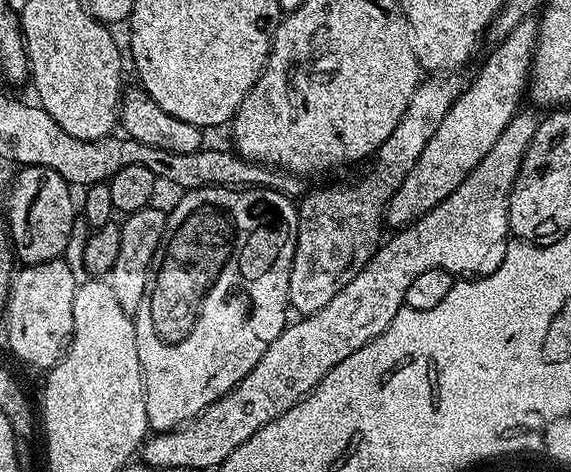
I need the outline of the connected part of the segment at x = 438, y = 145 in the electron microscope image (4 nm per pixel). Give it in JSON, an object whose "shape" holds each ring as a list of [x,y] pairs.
{"shape":[[[535,18],[523,19],[510,29],[510,33],[495,44],[488,55],[488,60],[480,67],[480,72],[472,79],[472,84],[465,86],[454,101],[450,113],[442,117],[442,125],[426,141],[426,149],[422,149],[422,157],[414,161],[414,169],[406,173],[406,181],[394,193],[384,210],[384,222],[392,229],[403,229],[415,223],[430,209],[434,209],[494,149],[494,141],[502,137],[502,129],[515,117],[521,106],[520,98],[526,95],[526,88],[532,74],[532,54],[536,52],[539,22]]]}

